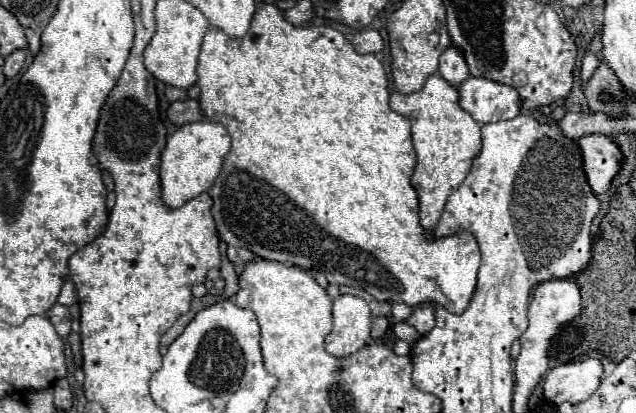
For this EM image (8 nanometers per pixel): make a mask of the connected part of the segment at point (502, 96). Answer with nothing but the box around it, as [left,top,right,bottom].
[459,76,521,124]

